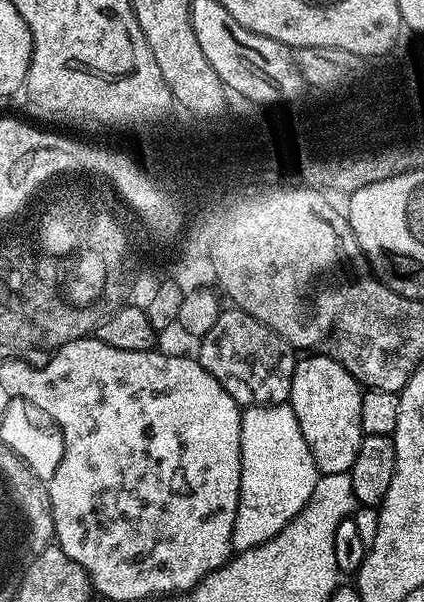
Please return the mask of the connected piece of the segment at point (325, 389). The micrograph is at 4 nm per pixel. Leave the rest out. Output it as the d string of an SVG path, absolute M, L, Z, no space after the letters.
M307 353L295 364L289 406L301 425L301 437L313 453L320 475L348 473L357 461L364 433L361 429L361 397L364 388L343 366L328 355Z

